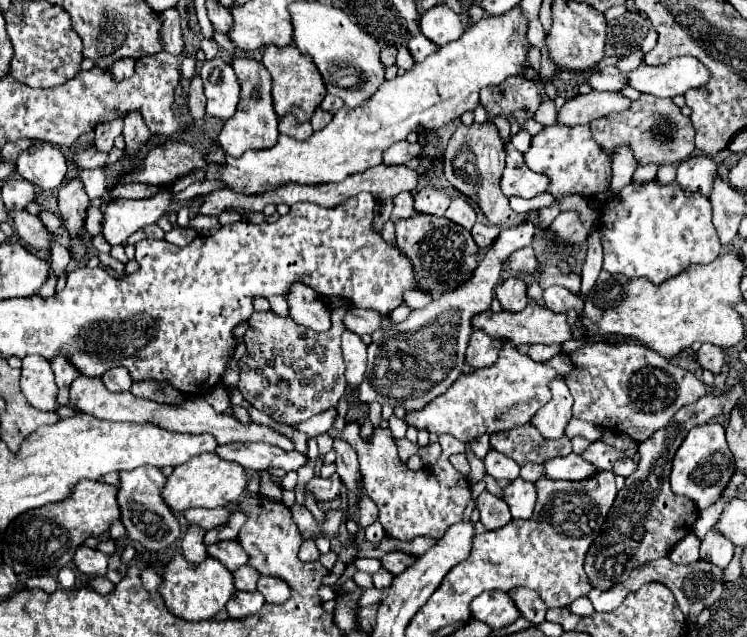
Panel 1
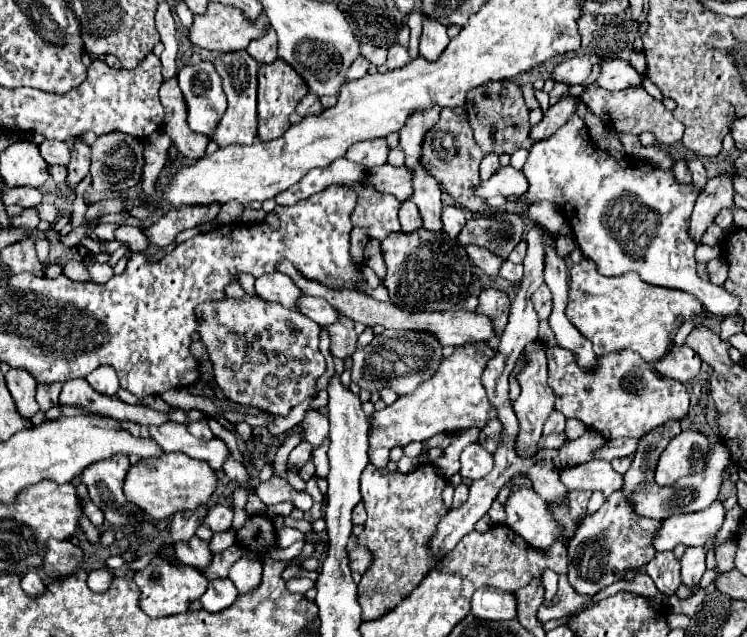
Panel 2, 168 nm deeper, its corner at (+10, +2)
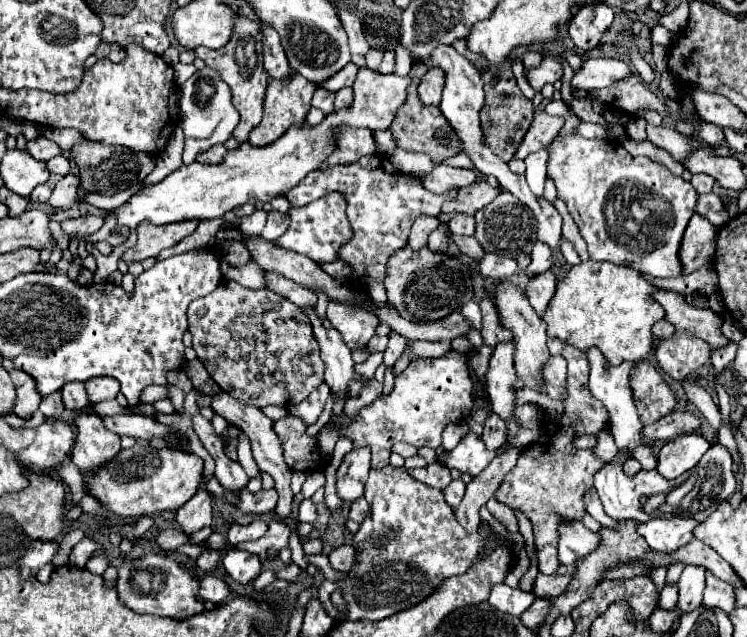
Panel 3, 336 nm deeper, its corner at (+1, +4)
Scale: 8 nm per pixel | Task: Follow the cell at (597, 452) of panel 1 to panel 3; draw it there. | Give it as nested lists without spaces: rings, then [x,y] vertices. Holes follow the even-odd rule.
[[[673,411],[669,415],[661,417],[657,423],[645,425],[643,437],[649,443],[667,441],[667,439],[673,439],[677,435],[695,433],[699,429],[701,429],[701,419],[697,415],[693,415],[691,411]]]

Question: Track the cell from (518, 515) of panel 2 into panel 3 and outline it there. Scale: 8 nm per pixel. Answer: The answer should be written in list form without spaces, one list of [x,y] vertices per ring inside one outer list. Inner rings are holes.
[[[563,523],[559,541],[559,561],[561,565],[573,565],[575,561],[587,557],[601,543],[599,533],[591,533],[583,523]]]

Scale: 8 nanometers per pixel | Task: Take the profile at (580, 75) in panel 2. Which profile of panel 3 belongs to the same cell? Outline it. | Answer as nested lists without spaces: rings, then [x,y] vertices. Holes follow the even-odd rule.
[[[543,55],[541,63],[537,67],[525,71],[525,79],[535,91],[541,91],[543,85],[555,83],[555,81],[561,79],[561,65],[553,57]]]

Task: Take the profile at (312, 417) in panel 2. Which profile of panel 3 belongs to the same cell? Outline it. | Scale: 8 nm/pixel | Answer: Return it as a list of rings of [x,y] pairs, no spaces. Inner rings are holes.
[[[321,383],[307,399],[303,399],[301,403],[289,407],[289,413],[301,417],[307,425],[313,425],[319,419],[327,397],[329,397],[329,387],[327,387],[327,383]]]

